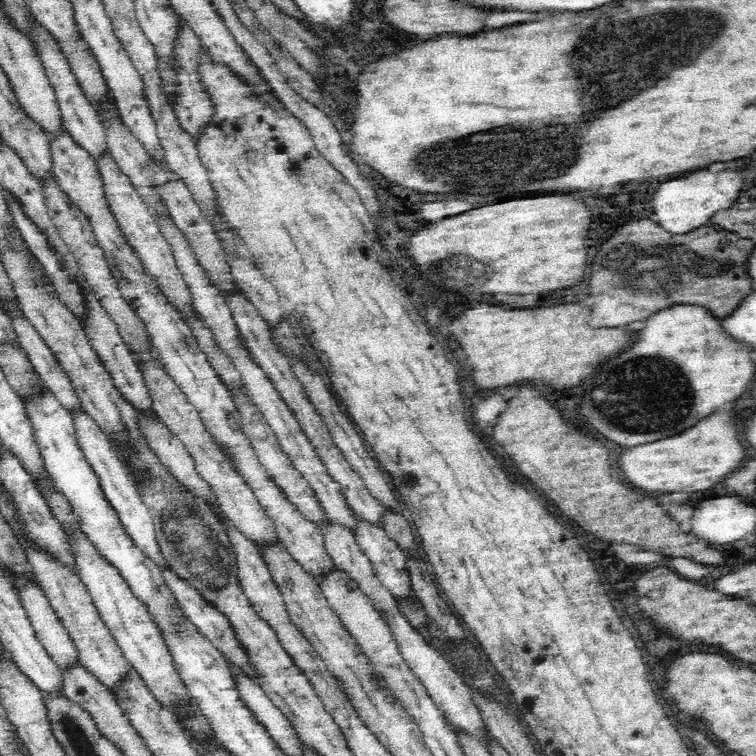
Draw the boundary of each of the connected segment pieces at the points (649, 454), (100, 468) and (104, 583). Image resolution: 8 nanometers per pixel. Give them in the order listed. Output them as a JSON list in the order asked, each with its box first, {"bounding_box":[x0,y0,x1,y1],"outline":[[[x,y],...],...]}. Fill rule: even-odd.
[{"bounding_box":[618,412,744,494],"outline":[[[728,412],[712,414],[674,438],[664,438],[660,442],[626,448],[618,456],[618,468],[630,486],[640,488],[644,492],[690,494],[690,492],[708,490],[744,462],[742,460],[744,446],[738,438],[740,421],[734,420]]]},{"bounding_box":[68,404,172,574],"outline":[[[79,404],[68,408],[68,411],[70,411],[72,425],[74,425],[74,440],[82,452],[84,459],[88,462],[90,470],[94,471],[94,475],[98,477],[98,485],[100,485],[100,491],[102,491],[102,498],[106,499],[111,509],[114,509],[116,518],[120,521],[120,525],[122,525],[124,532],[126,532],[128,540],[132,541],[134,546],[158,567],[160,573],[164,574],[166,571],[172,571],[170,563],[162,554],[160,545],[158,544],[156,525],[152,513],[146,506],[137,488],[134,487],[132,481],[126,476],[126,471],[124,471],[122,464],[116,459],[110,438],[108,438],[103,428],[96,422],[96,419],[92,418],[90,413],[79,406]]]},{"bounding_box":[69,533,190,709],"outline":[[[80,533],[77,539],[70,539],[69,543],[74,549],[78,559],[79,579],[86,585],[87,592],[98,609],[100,618],[106,623],[114,635],[126,660],[144,677],[147,685],[168,709],[176,700],[190,696],[186,685],[180,681],[174,661],[160,637],[158,627],[152,623],[150,615],[142,603],[130,593],[130,588],[120,577],[118,570],[110,566],[102,556],[96,552],[92,543],[88,541],[85,533]]]}]

